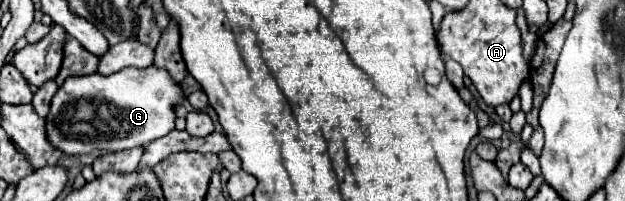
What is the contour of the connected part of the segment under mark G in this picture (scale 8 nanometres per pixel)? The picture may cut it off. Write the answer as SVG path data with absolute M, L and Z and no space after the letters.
M127 67L113 75L69 77L55 93L47 115L47 139L67 155L113 153L147 145L173 131L175 107L181 105L183 85L159 67Z

